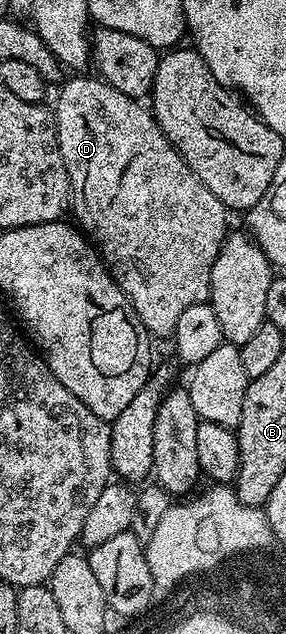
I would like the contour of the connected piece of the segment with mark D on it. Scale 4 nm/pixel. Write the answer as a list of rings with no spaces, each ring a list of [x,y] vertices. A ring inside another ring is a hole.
[[[100,77],[92,78],[66,78],[55,106],[59,153],[71,188],[71,215],[73,211],[76,226],[95,244],[150,336],[170,338],[186,309],[208,300],[211,271],[227,238],[227,208],[195,177],[144,102],[119,93]]]

